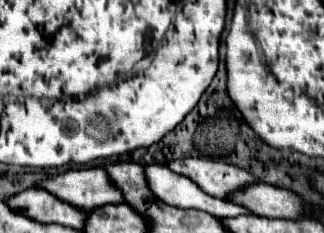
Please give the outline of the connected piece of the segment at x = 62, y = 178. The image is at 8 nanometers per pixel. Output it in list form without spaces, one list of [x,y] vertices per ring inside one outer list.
[[[102,167],[68,169],[62,175],[42,181],[38,187],[50,189],[62,201],[82,205],[82,209],[96,209],[104,205],[118,205],[124,201],[122,191],[112,183],[110,175]]]

